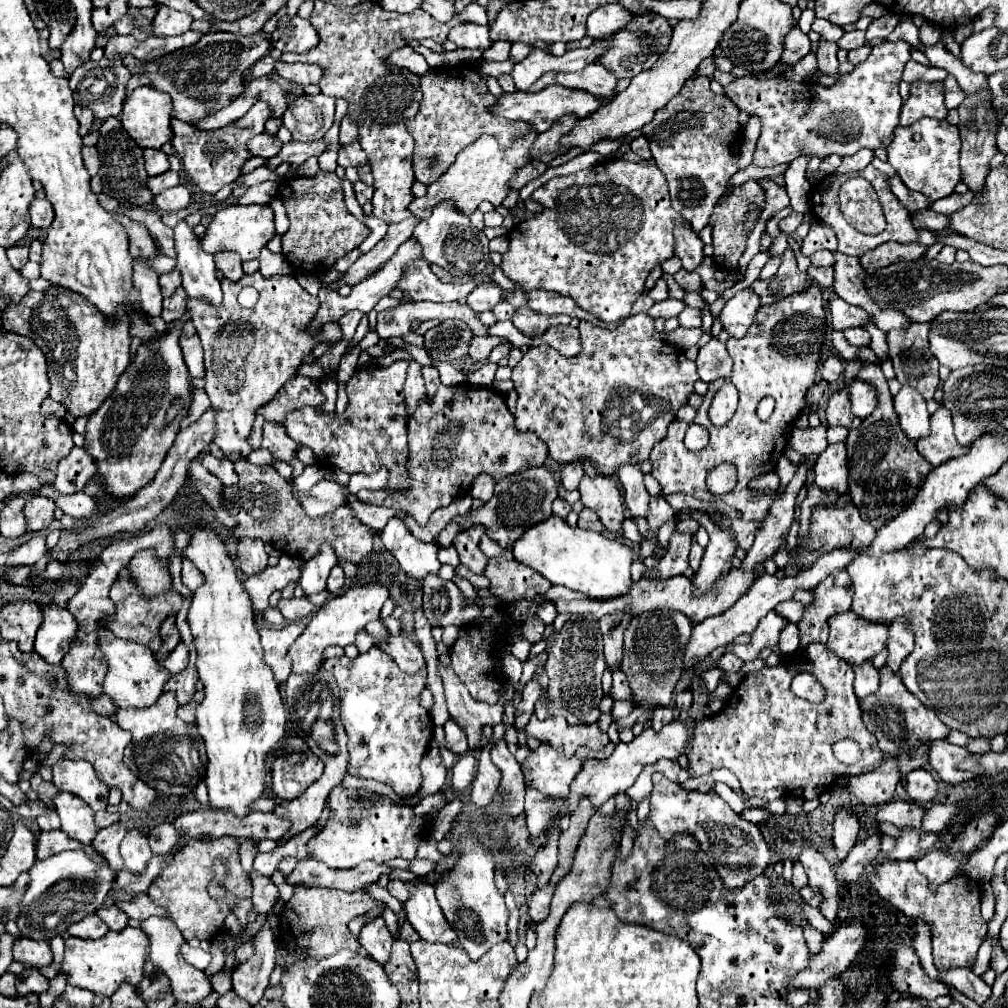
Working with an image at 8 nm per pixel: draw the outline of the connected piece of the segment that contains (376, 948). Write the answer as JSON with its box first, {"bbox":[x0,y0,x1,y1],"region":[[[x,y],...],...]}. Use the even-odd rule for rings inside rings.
{"bbox":[359,917,393,965],"region":[[[381,917],[371,919],[359,933],[359,943],[367,949],[367,955],[375,961],[379,961],[381,965],[387,963],[387,959],[391,957],[391,945],[393,945],[393,937],[385,925],[385,921]]]}

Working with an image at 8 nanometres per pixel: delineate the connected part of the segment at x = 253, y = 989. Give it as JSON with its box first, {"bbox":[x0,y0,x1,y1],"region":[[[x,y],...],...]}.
{"bbox":[233,923,277,1005],"region":[[[269,923],[263,925],[263,929],[255,935],[255,955],[241,963],[233,971],[233,991],[245,999],[251,1005],[257,1005],[257,1001],[263,997],[265,987],[269,985],[269,975],[275,967],[275,947],[277,941],[271,933]]]}

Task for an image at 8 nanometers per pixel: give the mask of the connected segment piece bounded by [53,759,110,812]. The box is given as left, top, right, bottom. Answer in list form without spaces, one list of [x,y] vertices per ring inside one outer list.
[[[61,759],[53,765],[53,783],[55,785],[75,785],[73,793],[83,799],[94,812],[108,806],[109,787],[99,779],[97,771],[87,761]]]

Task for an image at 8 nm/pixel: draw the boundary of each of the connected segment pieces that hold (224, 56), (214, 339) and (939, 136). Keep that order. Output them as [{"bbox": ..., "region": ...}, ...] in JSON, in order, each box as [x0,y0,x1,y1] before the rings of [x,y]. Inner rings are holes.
[{"bbox":[125,31,271,123],"region":[[[213,31],[205,33],[199,43],[175,51],[175,63],[167,63],[167,57],[171,59],[171,53],[163,55],[163,59],[155,59],[151,63],[139,63],[139,59],[131,59],[127,55],[125,67],[133,75],[145,75],[151,83],[151,87],[167,93],[171,97],[173,105],[173,117],[193,123],[205,115],[211,115],[225,105],[229,105],[229,99],[239,95],[243,91],[243,75],[247,69],[253,67],[255,61],[259,61],[271,47],[271,39],[265,37],[263,31],[257,31],[253,35],[241,37],[233,33]]]},{"bbox":[187,271,341,457],"region":[[[259,271],[253,275],[243,275],[237,283],[231,283],[229,279],[221,279],[221,287],[223,287],[223,303],[219,307],[213,307],[201,299],[189,299],[187,309],[191,311],[191,319],[199,331],[203,349],[205,349],[205,391],[211,399],[211,405],[215,407],[215,443],[219,445],[219,449],[229,457],[233,453],[239,453],[241,457],[247,457],[253,447],[249,445],[249,437],[253,431],[253,421],[255,421],[255,413],[259,407],[267,405],[277,391],[283,387],[283,383],[295,373],[295,369],[301,365],[301,359],[321,341],[339,341],[341,339],[341,329],[337,323],[325,325],[321,331],[321,337],[309,337],[303,335],[305,327],[309,325],[309,321],[313,319],[313,315],[319,309],[319,299],[309,295],[293,275],[275,275],[265,279]],[[251,285],[259,291],[259,301],[251,307],[251,309],[243,309],[237,301],[237,293],[241,291],[241,287]]]},{"bbox":[887,119,959,203],"region":[[[919,119],[909,127],[897,127],[893,143],[887,147],[889,165],[911,191],[923,193],[929,203],[951,195],[959,183],[959,151],[959,131],[945,119]]]}]

